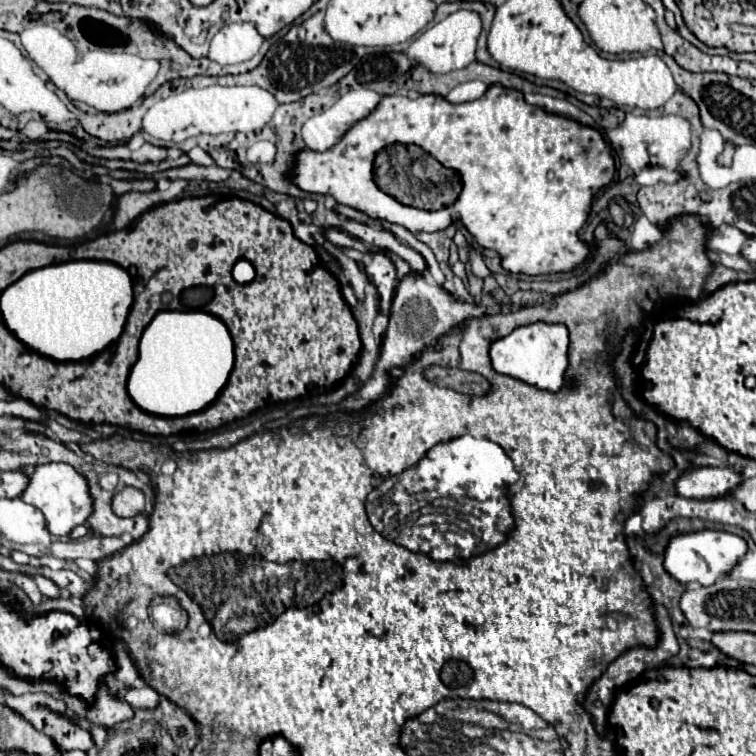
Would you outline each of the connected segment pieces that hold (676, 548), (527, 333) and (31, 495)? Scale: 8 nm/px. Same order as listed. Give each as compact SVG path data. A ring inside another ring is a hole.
M696 531L678 535L670 541L664 553L664 567L666 571L680 583L688 585L690 581L698 581L700 585L712 585L716 579L728 575L734 565L746 555L748 543L732 533L726 531Z
M532 323L514 329L510 335L494 341L490 345L490 361L498 373L510 375L524 383L530 383L538 389L546 391L560 391L568 379L568 329L566 325L548 325L548 323Z
M46 463L38 465L34 475L30 477L30 483L20 497L26 503L32 503L46 515L48 531L52 535L70 535L74 527L86 523L86 519L94 511L94 499L88 489L88 481L84 475L80 475L72 465L68 463Z

